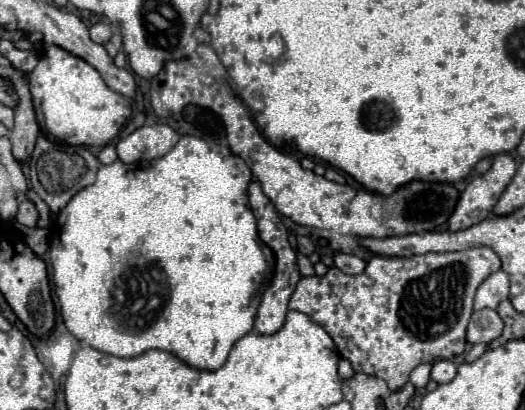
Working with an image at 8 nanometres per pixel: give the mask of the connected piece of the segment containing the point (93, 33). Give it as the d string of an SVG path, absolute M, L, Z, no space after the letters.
M96 23L96 25L90 27L90 39L94 43L104 45L104 43L110 41L110 35L112 35L112 31L110 31L110 25L108 23Z

